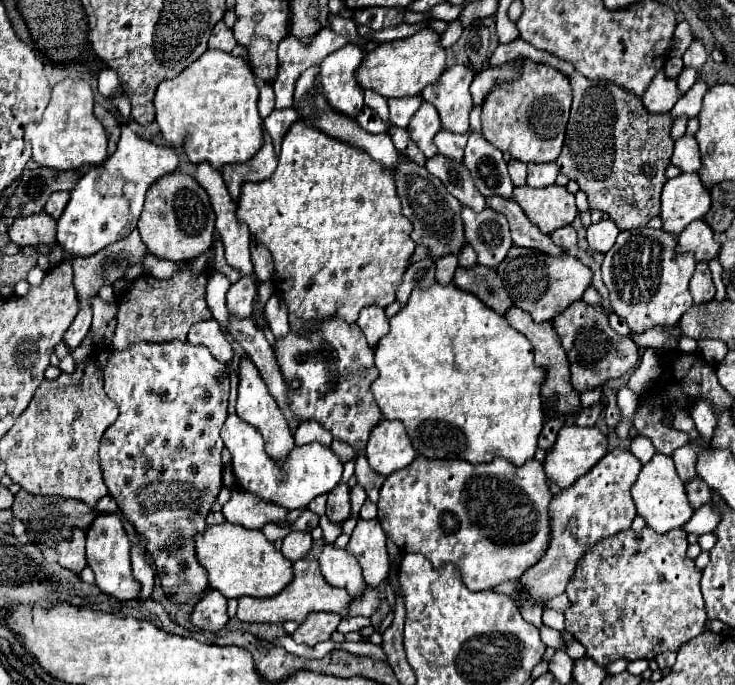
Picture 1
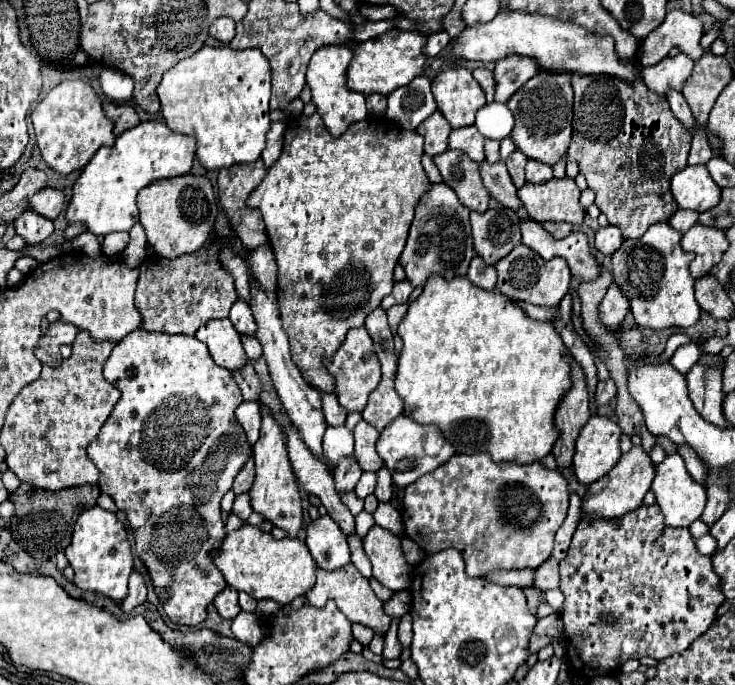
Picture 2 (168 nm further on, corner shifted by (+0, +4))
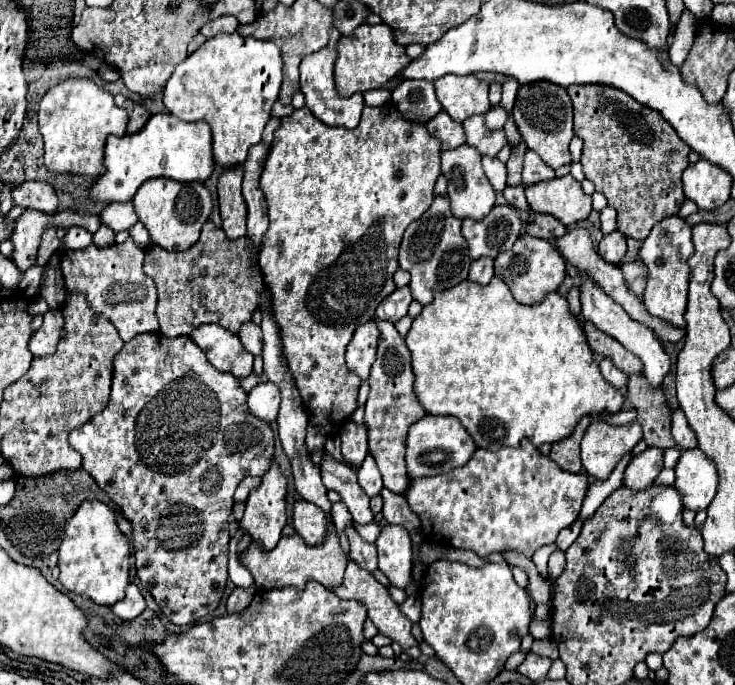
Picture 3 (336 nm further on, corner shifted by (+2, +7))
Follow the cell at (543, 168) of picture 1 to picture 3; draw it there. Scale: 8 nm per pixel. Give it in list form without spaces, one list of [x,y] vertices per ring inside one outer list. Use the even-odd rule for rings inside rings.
[[[527,150],[525,164],[523,164],[523,182],[529,186],[529,184],[541,182],[541,180],[549,180],[553,176],[555,176],[555,170],[549,168],[535,152]]]

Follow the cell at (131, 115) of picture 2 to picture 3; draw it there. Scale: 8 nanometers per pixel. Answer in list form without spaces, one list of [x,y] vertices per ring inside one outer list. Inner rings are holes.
[[[123,98],[123,108],[129,112],[129,124],[127,124],[127,132],[133,134],[133,132],[139,132],[147,118],[149,118],[149,110],[137,102],[131,102],[131,100],[125,100]]]

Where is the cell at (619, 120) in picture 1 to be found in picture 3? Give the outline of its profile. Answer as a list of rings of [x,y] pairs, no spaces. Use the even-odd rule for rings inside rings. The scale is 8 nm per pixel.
[[[573,84],[567,88],[573,100],[575,112],[575,136],[583,140],[583,172],[585,178],[595,184],[595,190],[605,194],[611,208],[617,210],[617,230],[627,238],[645,240],[651,228],[669,216],[675,216],[685,202],[681,174],[689,166],[689,146],[677,136],[673,126],[661,118],[657,110],[651,110],[633,100],[623,90],[601,84]]]

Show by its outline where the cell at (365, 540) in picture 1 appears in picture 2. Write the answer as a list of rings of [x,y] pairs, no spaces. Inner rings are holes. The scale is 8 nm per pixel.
[[[375,525],[365,541],[365,553],[371,559],[373,565],[373,577],[389,587],[391,591],[401,591],[401,589],[409,589],[411,585],[411,575],[413,575],[413,567],[407,563],[403,549],[401,549],[401,539],[405,535],[395,535],[379,525]]]

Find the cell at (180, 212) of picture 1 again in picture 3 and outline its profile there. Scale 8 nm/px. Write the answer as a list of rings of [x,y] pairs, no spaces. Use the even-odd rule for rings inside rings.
[[[153,178],[137,190],[133,196],[133,208],[139,222],[143,222],[143,226],[149,230],[153,244],[175,252],[187,250],[197,242],[203,224],[209,220],[213,202],[203,182],[173,182],[169,178]]]

